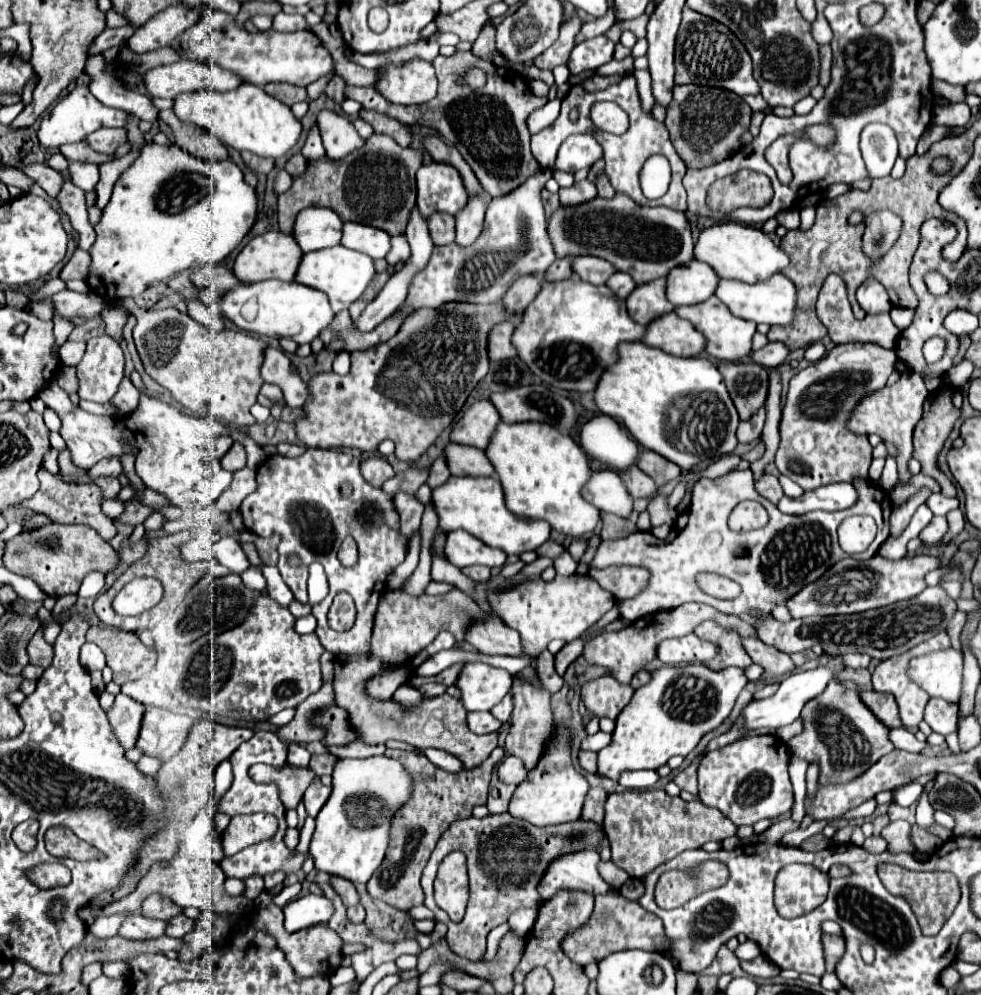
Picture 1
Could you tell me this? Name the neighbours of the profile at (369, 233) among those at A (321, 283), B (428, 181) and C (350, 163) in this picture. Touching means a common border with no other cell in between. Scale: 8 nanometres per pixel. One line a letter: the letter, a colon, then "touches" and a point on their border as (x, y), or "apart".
A: touches (359, 251)
B: apart
C: touches (369, 225)

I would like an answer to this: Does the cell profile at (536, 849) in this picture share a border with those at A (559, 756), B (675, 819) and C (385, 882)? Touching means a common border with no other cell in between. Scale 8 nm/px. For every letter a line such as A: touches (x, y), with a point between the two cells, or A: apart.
A: touches (540, 825)
B: touches (603, 829)
C: touches (431, 854)

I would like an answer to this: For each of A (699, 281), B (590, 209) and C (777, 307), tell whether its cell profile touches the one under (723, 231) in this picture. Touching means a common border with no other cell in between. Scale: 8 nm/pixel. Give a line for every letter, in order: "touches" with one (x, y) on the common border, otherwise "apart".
A: touches (710, 266)
B: touches (693, 250)
C: touches (750, 283)

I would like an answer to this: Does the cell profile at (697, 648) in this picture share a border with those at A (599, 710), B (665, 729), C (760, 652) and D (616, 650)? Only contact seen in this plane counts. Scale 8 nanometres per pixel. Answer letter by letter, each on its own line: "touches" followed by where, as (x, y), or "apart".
A: apart
B: touches (683, 664)
C: apart
D: touches (669, 638)

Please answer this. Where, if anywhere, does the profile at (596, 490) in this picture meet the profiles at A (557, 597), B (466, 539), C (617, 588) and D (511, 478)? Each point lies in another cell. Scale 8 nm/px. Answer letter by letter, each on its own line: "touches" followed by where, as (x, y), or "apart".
A: apart
B: apart
C: apart
D: touches (586, 499)

